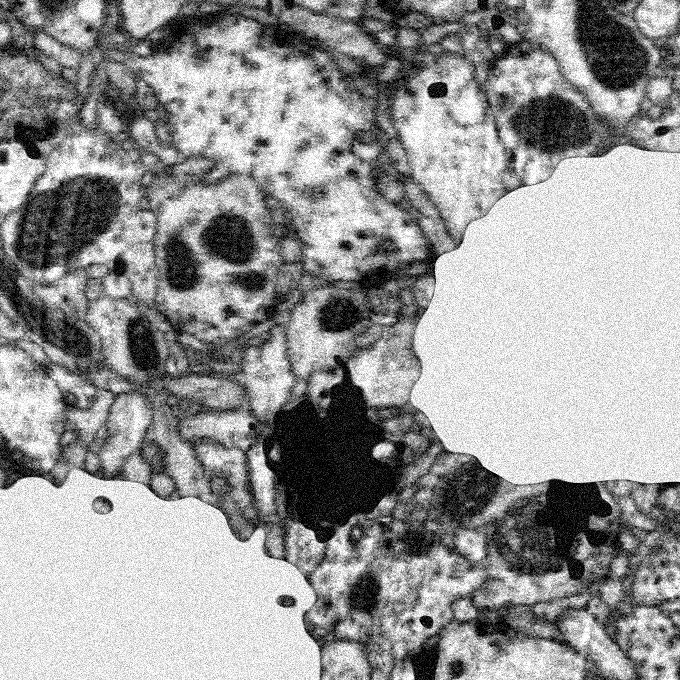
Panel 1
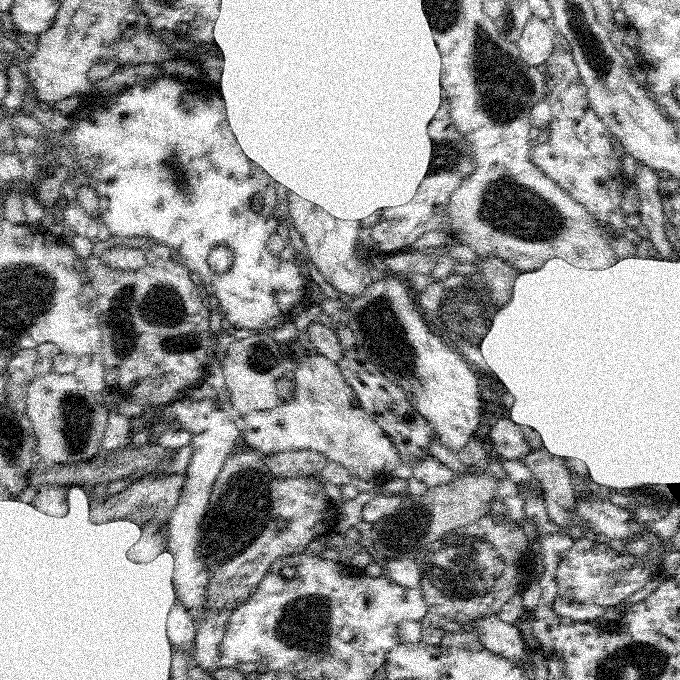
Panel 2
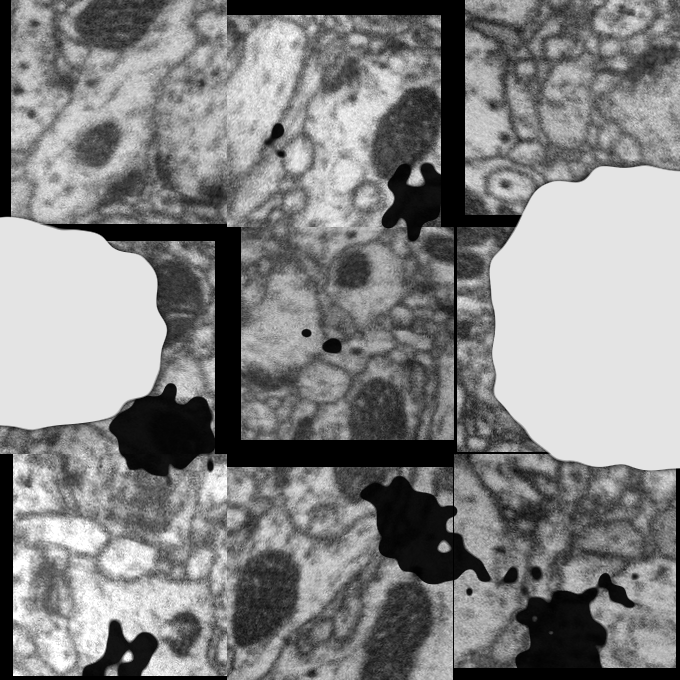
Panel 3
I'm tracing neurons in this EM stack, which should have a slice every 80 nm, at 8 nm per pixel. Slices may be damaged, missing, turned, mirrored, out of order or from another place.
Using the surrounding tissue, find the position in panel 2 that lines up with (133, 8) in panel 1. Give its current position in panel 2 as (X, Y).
(38, 82)

